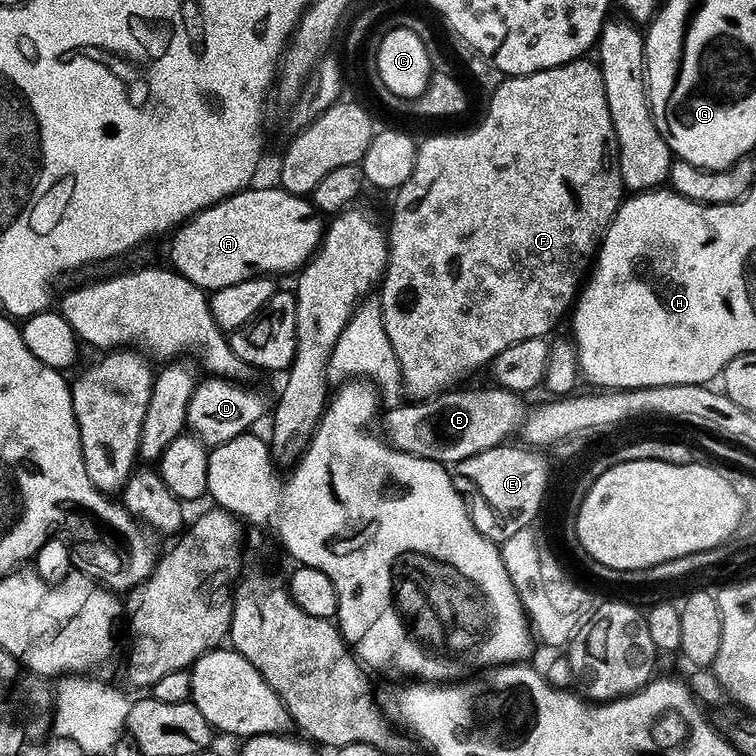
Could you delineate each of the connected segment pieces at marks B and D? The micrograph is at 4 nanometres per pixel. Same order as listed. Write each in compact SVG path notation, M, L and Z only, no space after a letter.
M499 386L489 387L484 396L479 395L478 388L452 391L456 390L445 391L423 402L400 402L389 407L392 409L384 416L384 428L392 447L427 460L438 460L445 466L456 466L461 460L503 444L511 437L508 436L512 432L511 425L517 421L512 392Z
M212 376L199 381L190 398L188 423L191 435L206 446L225 444L234 438L245 435L264 416L268 404L256 388L247 388L248 384L235 379Z

